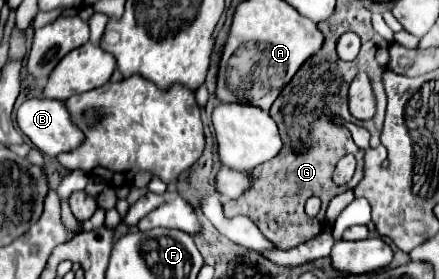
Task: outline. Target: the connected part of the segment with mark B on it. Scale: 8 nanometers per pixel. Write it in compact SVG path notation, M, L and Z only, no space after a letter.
M34 97L24 101L16 113L16 123L22 133L32 141L32 145L50 157L56 157L60 151L70 151L82 143L82 131L74 127L64 103L56 99Z

